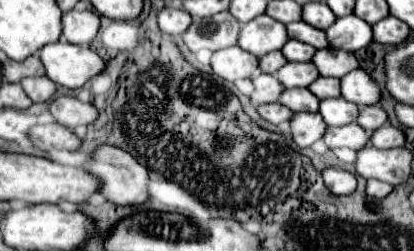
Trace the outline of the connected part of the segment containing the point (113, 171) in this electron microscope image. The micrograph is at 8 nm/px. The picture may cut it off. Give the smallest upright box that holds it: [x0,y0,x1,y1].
[83,146,149,206]

